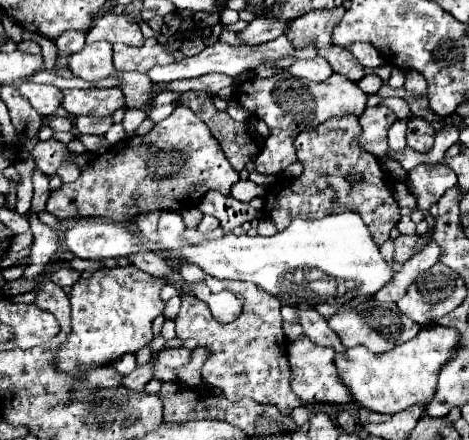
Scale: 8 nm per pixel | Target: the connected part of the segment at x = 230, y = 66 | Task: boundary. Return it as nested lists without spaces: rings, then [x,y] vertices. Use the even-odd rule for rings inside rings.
[[[279,36],[277,40],[271,40],[271,42],[265,42],[263,46],[229,46],[221,40],[213,42],[211,46],[207,46],[201,54],[193,56],[193,58],[183,58],[181,62],[175,62],[175,64],[169,64],[169,66],[155,66],[147,72],[147,76],[151,78],[151,82],[171,82],[171,80],[181,80],[181,78],[193,78],[193,76],[201,76],[201,74],[209,74],[209,72],[221,72],[221,74],[227,74],[227,76],[237,76],[239,72],[247,70],[247,68],[257,68],[265,58],[281,58],[281,56],[295,56],[297,60],[301,58],[315,58],[317,56],[317,50],[313,48],[313,44],[309,44],[307,48],[303,50],[297,50],[291,46],[291,42],[287,40],[287,36]]]

